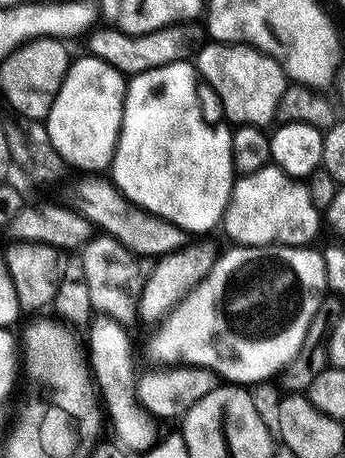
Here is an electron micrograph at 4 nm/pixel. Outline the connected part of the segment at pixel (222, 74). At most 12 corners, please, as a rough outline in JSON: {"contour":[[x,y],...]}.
{"contour":[[208,42],[199,79],[229,125],[276,120],[290,81],[273,56]]}

